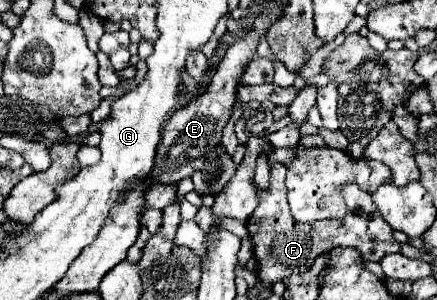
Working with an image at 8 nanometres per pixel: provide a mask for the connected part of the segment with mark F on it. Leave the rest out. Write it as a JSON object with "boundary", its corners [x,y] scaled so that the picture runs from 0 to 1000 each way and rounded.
{"boundary":[[[654,550],[622,557],[618,630],[590,650],[595,683],[568,730],[568,777],[581,803],[581,857],[595,877],[590,930],[632,943],[668,910],[696,910],[709,897],[709,883],[732,843],[751,843],[764,823],[810,823],[828,843],[838,870],[865,870],[879,850],[915,843],[915,810],[902,803],[897,760],[851,677],[847,643],[828,637],[815,610],[787,610],[778,623],[778,643],[796,683],[796,710],[783,730],[741,730],[719,743],[673,737],[654,670],[654,570]]]}

